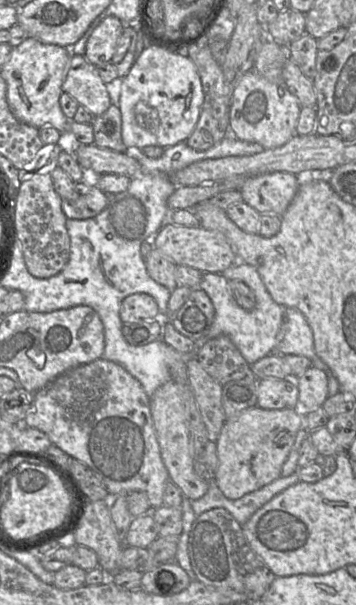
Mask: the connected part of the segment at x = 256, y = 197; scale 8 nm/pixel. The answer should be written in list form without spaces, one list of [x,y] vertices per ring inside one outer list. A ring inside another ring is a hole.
[[[271,172],[247,178],[240,192],[243,201],[260,214],[282,216],[294,199],[299,186],[295,174]]]

